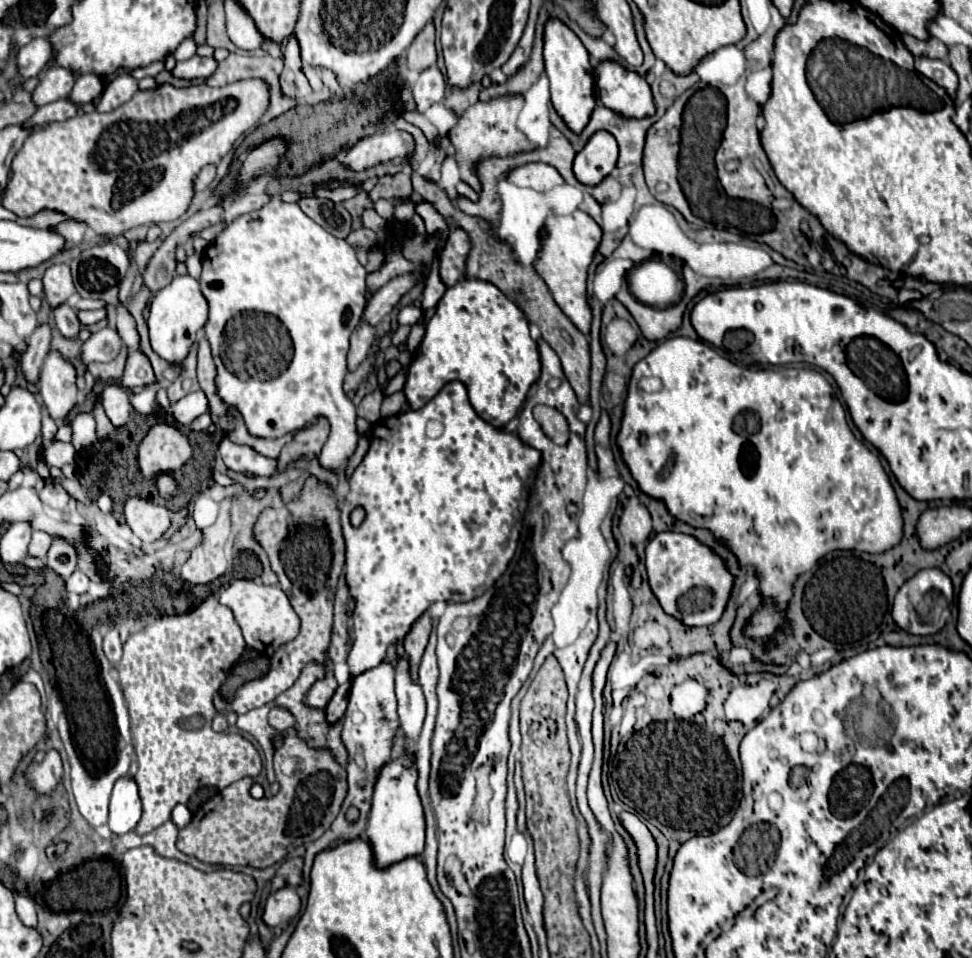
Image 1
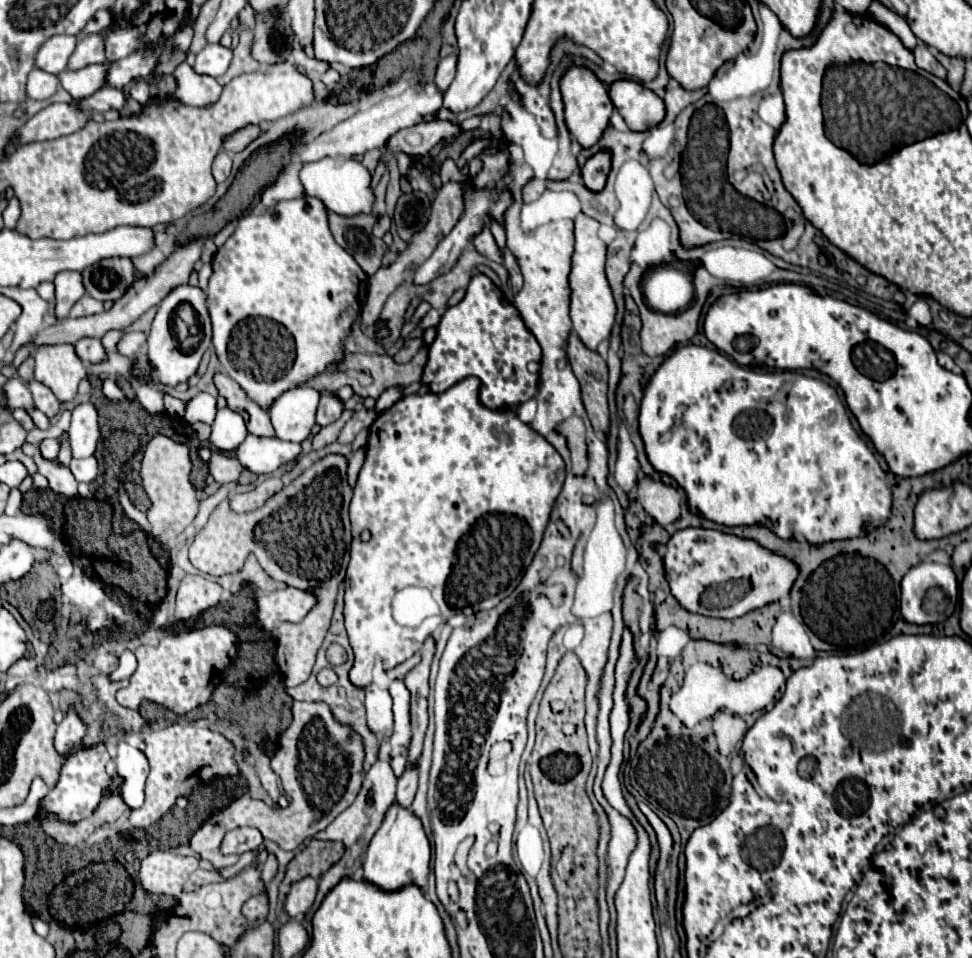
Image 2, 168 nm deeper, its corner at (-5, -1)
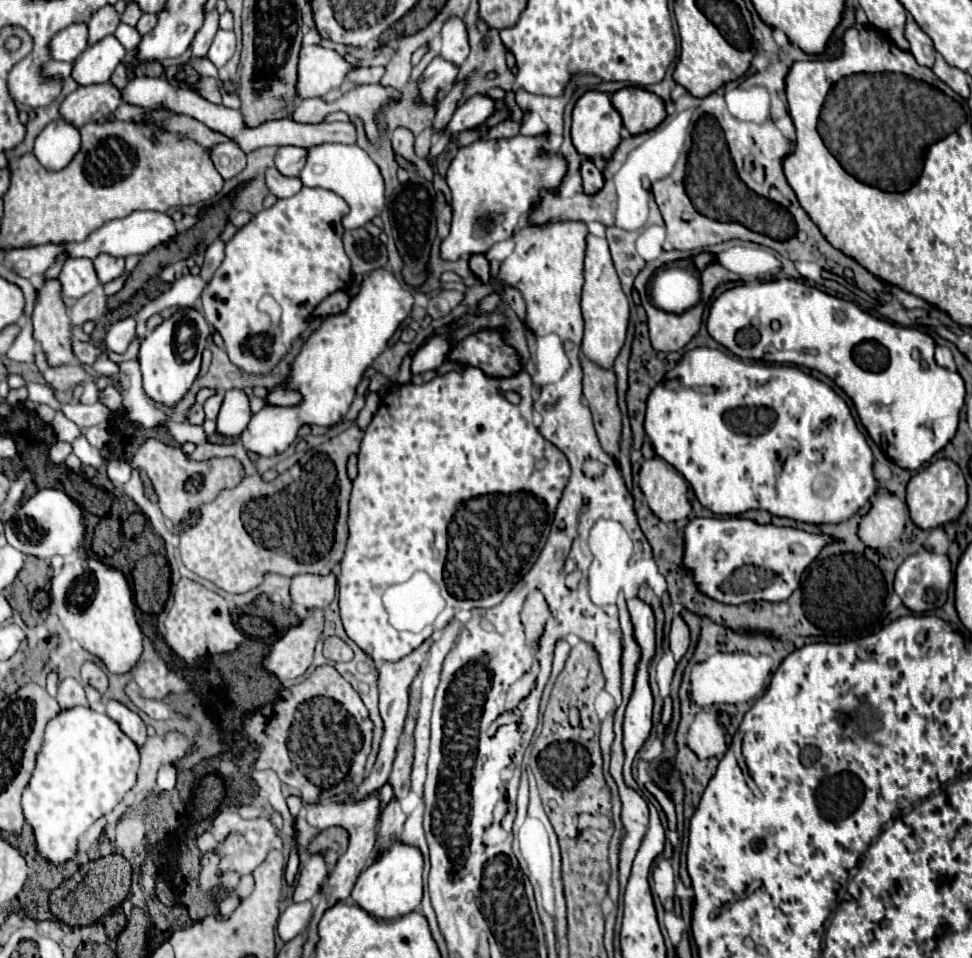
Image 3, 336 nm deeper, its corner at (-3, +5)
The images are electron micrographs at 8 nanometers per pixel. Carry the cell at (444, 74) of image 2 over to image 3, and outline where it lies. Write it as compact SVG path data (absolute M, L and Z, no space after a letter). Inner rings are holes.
M452 15L446 19L442 31L442 47L440 47L440 55L456 65L462 65L464 59L470 53L470 41L468 41L468 29L462 17Z

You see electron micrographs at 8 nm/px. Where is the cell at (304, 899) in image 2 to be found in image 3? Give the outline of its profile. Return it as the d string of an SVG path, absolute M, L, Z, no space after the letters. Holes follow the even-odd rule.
M312 853L308 863L304 865L304 869L300 871L298 877L298 887L294 891L294 901L308 901L316 895L316 891L320 891L320 887L324 885L328 877L328 865L324 861L322 853Z

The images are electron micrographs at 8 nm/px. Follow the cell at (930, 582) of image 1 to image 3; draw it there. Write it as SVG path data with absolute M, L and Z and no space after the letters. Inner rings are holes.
M922 549L922 551L910 555L898 567L898 573L894 579L894 591L900 595L902 603L908 609L912 609L914 613L924 613L924 611L934 611L946 603L950 583L952 583L952 567L950 567L948 557Z

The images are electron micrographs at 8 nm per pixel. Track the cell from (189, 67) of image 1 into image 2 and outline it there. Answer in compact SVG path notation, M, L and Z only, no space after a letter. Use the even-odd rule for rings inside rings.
M206 45L198 55L194 63L194 71L198 75L210 75L210 77L220 77L226 73L232 61L232 51L222 47L222 45Z

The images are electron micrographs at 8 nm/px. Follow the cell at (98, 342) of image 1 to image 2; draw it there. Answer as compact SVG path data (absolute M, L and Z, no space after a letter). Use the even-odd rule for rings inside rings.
M126 333L122 335L122 339L116 345L116 351L124 357L134 357L140 347L146 343L146 335L144 333Z

